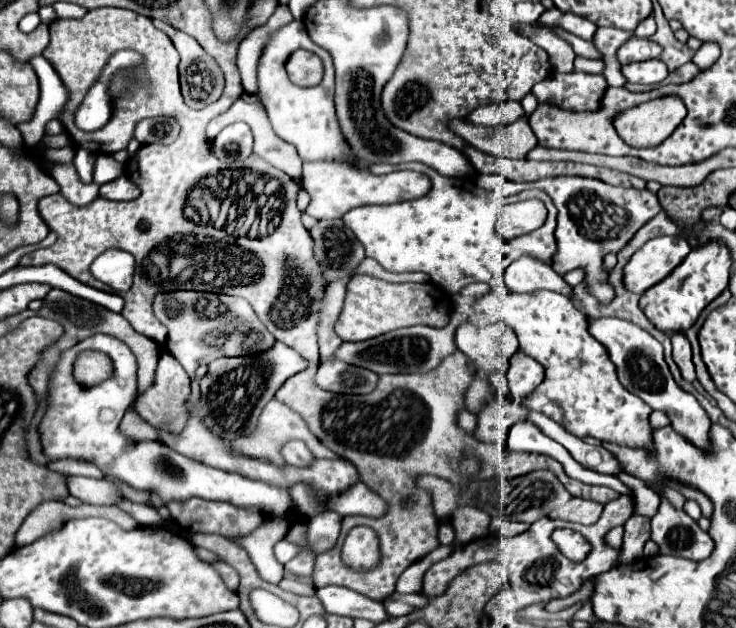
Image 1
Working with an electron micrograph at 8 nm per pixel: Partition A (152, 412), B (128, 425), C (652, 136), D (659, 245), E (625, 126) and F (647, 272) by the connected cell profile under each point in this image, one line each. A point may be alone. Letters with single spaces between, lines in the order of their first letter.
A
B
C E
D F

